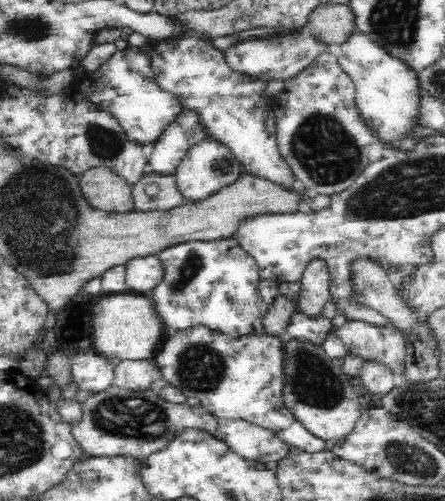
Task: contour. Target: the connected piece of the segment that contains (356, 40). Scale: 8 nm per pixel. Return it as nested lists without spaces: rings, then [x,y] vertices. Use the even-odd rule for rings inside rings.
[[[353,33],[350,38],[340,43],[340,50],[341,52],[337,56],[338,62],[354,81],[355,105],[367,129],[384,146],[390,146],[393,152],[408,153],[414,150],[426,137],[416,133],[425,128],[424,125],[420,124],[422,122],[422,92],[425,92],[425,90],[420,83],[418,72],[412,69],[404,59],[398,57],[398,55],[390,54],[390,51],[362,33]]]

